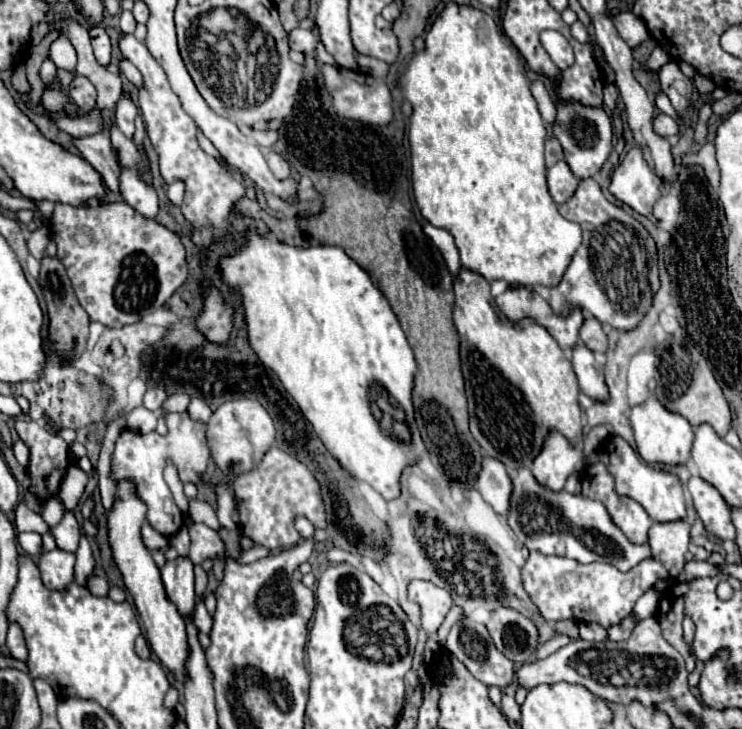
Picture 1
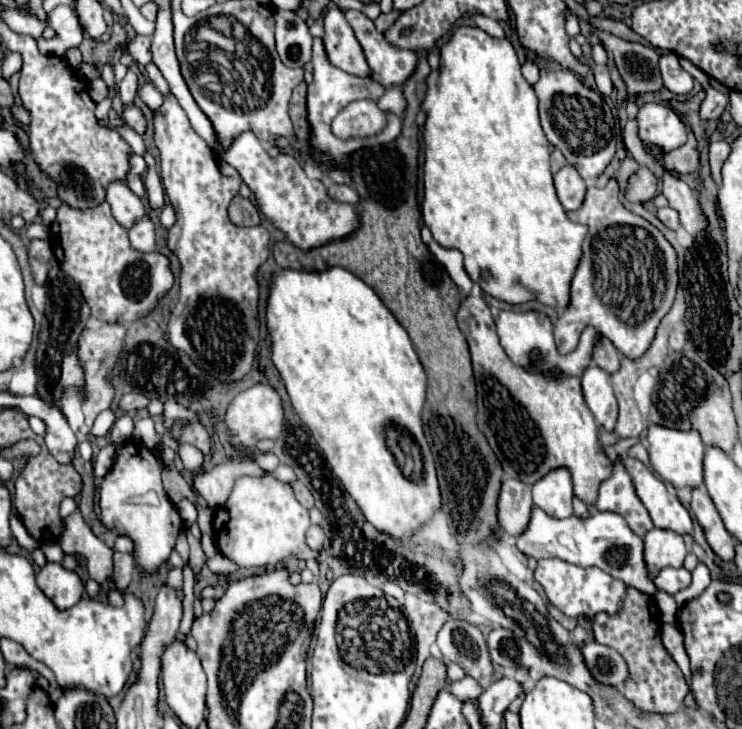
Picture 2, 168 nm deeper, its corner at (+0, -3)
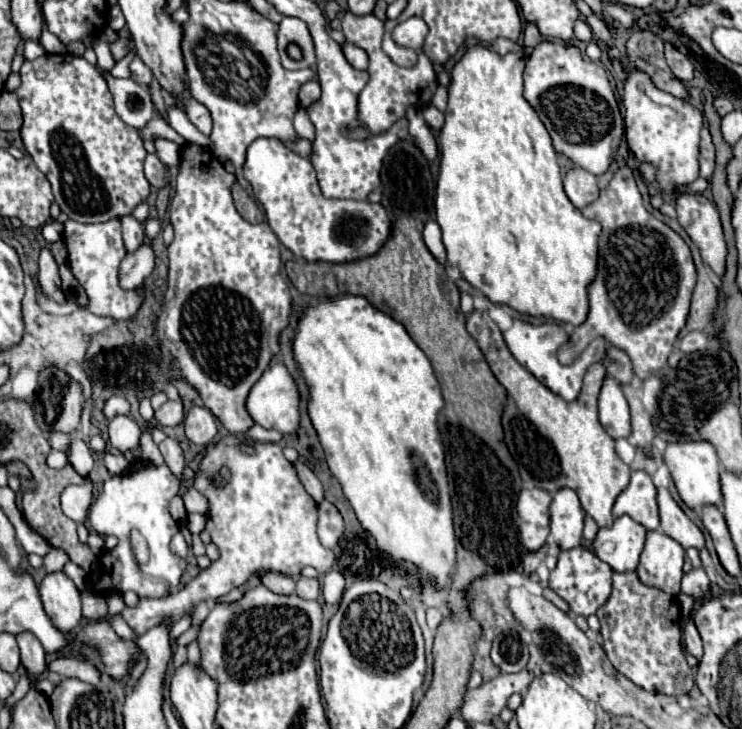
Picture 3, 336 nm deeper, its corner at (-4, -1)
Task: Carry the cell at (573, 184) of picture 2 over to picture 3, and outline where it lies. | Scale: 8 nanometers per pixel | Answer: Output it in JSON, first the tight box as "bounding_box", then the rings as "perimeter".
{"bounding_box":[563,167,599,209],"perimeter":[[[573,167],[565,177],[563,177],[563,187],[569,197],[569,201],[577,207],[583,209],[585,205],[593,203],[599,195],[597,187],[597,177],[581,167]]]}

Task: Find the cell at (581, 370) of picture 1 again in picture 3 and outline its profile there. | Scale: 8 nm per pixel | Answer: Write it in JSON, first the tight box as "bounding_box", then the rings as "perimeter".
{"bounding_box":[599,375,631,439],"perimeter":[[[609,375],[603,379],[599,391],[599,421],[613,439],[627,437],[631,431],[627,399],[621,391],[621,385]]]}

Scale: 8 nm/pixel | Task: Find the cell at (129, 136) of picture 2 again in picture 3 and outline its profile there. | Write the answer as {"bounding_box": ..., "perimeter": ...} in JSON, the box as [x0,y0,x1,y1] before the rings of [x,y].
{"bounding_box":[145,153,167,187],"perimeter":[[[149,153],[145,159],[145,177],[151,185],[155,187],[165,187],[167,185],[167,169],[161,165],[155,153]]]}

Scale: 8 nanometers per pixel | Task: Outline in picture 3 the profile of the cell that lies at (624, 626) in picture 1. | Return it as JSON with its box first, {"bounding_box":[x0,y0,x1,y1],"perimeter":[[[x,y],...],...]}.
{"bounding_box":[597,573,693,695],"perimeter":[[[615,573],[613,575],[613,593],[609,601],[597,611],[601,621],[601,635],[603,635],[603,649],[613,663],[613,667],[633,681],[637,687],[649,693],[663,693],[663,695],[685,695],[693,689],[693,669],[687,665],[683,651],[681,651],[681,613],[679,603],[675,597],[665,595],[661,589],[647,587],[639,581],[637,573]]]}

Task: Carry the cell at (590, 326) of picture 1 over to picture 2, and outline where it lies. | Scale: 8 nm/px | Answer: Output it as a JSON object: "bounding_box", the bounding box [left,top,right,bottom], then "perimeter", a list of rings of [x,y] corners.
{"bounding_box":[593,337,621,373],"perimeter":[[[599,337],[595,351],[593,351],[593,361],[597,367],[605,369],[607,373],[617,373],[619,363],[621,363],[621,355],[617,353],[617,349],[613,347],[613,343],[609,339]]]}

